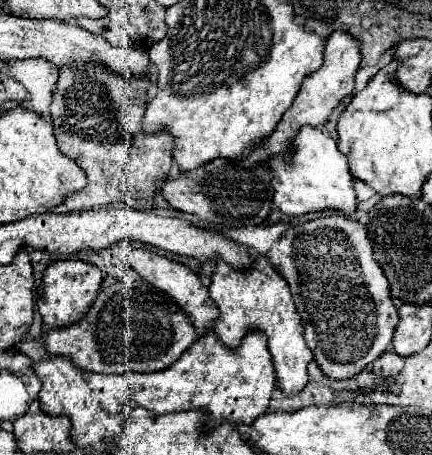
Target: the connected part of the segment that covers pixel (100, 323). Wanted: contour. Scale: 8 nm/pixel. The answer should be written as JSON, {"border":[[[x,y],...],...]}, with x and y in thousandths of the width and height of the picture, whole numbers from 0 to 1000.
{"border":[[[264,620],[231,637],[208,686],[157,721],[130,721],[97,734],[111,778],[162,787],[171,804],[227,822],[370,818],[398,804],[426,769],[454,747],[454,721],[440,699],[389,651],[338,620]]]}

